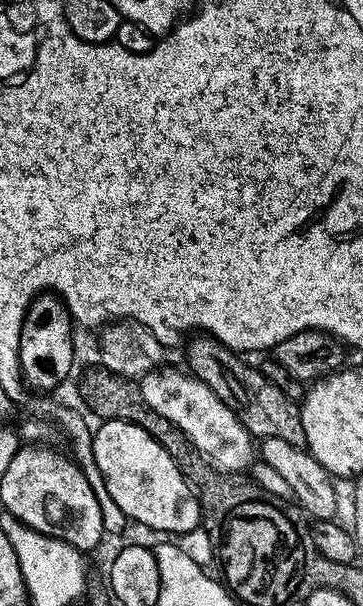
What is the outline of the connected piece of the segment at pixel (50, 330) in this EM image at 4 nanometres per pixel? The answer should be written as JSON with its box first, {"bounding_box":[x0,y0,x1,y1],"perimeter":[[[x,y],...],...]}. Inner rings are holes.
{"bounding_box":[18,292,75,392],"perimeter":[[[52,292],[37,295],[25,313],[21,329],[21,346],[18,360],[24,381],[34,391],[53,392],[57,385],[73,370],[73,330],[75,323],[64,302]]]}

